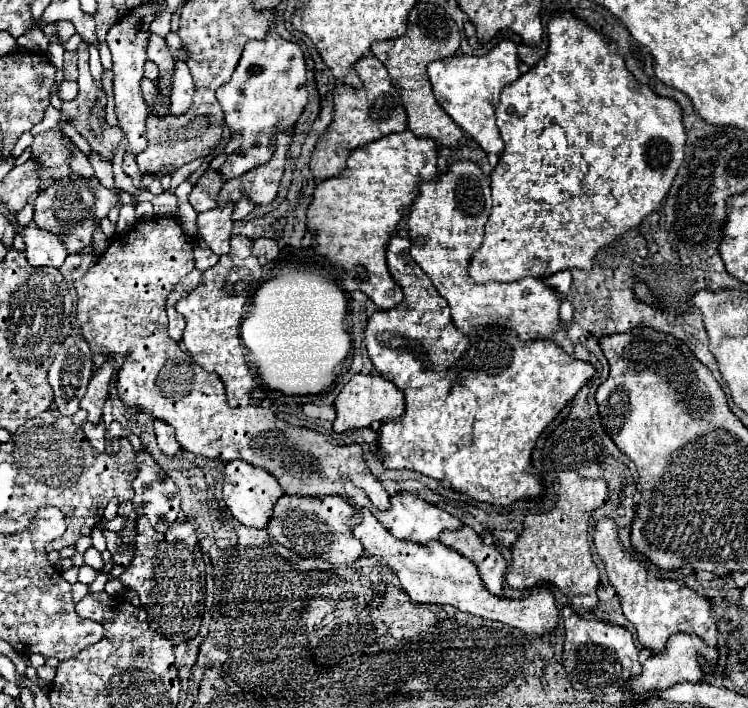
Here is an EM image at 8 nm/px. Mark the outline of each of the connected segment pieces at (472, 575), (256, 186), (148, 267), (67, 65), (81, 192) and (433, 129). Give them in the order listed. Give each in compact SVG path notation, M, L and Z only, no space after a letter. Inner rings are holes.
M352 504L352 508L362 518L362 522L354 526L354 536L362 542L364 550L368 554L376 556L382 564L388 564L398 574L400 584L404 586L410 600L414 600L418 604L450 604L462 612L470 612L470 614L482 616L482 618L490 618L490 620L498 620L498 622L516 626L526 634L528 640L542 636L546 630L556 626L558 608L556 608L552 592L544 584L540 590L532 590L532 594L526 596L524 600L498 598L486 590L486 586L482 584L482 580L478 576L476 566L460 552L446 548L440 542L432 544L432 550L430 550L428 546L420 548L414 542L394 538L390 534L390 530L384 528L368 508L358 508L356 504Z
M278 132L274 142L274 156L268 160L268 164L260 164L258 168L254 168L254 172L246 172L234 180L226 180L218 192L216 206L222 208L226 204L238 204L244 196L254 206L270 204L276 198L290 144L292 132Z
M156 216L152 220L138 222L136 228L128 234L114 236L108 250L96 260L96 264L86 272L86 276L74 282L78 294L76 320L84 332L86 342L90 344L90 350L104 356L110 356L112 352L124 356L124 362L118 372L120 398L130 406L152 410L154 418L166 420L170 426L174 426L176 438L184 450L204 458L218 458L224 462L238 458L252 466L264 468L278 480L278 484L290 496L294 494L312 496L312 498L342 496L344 500L350 502L350 498L344 492L344 486L350 480L356 488L362 488L366 492L366 496L378 510L388 510L390 494L370 474L362 458L362 448L358 444L346 444L346 446L332 444L320 432L292 426L262 406L230 408L226 402L226 390L222 386L222 378L214 376L214 372L202 370L198 364L194 364L192 356L188 356L188 352L184 352L178 346L176 340L170 340L166 332L168 318L166 318L164 304L168 294L180 282L180 278L186 276L190 270L194 270L194 254L192 254L190 238L184 234L176 218Z
M76 52L64 54L64 80L76 80Z
M70 172L66 180L54 180L46 192L38 192L34 200L34 224L52 234L64 234L64 244L70 254L82 252L92 242L94 232L94 194L90 188L90 178L84 178L76 172Z
M418 2L414 10L408 14L408 32L394 40L382 40L372 44L372 54L386 66L392 84L400 92L404 100L404 108L408 112L408 128L418 138L432 138L442 146L454 146L462 136L462 128L454 124L454 120L442 110L442 106L436 102L430 78L426 74L426 66L434 60L454 56L460 48L460 30L456 22L450 18L450 14L436 6Z

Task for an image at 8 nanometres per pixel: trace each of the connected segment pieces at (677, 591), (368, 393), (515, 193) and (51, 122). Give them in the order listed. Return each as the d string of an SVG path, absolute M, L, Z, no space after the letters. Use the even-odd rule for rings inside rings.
M600 520L594 530L594 546L600 556L600 560L606 566L606 574L610 584L616 590L616 596L620 600L624 616L636 626L638 642L652 650L654 654L662 654L666 648L666 640L670 634L686 632L696 634L702 638L708 646L718 648L718 628L710 614L710 602L696 592L692 592L688 586L682 586L674 580L658 578L654 572L644 570L640 562L636 562L630 554L626 554L618 542L616 526L612 520Z
M354 374L350 382L338 392L334 400L336 408L336 420L334 420L334 432L344 432L350 428L366 428L374 420L390 420L404 414L404 396L402 392L384 376L380 374Z
M562 14L552 18L548 24L548 40L550 48L548 54L526 74L522 74L516 82L506 86L500 96L500 104L496 108L496 124L500 128L500 136L506 144L504 154L498 160L498 166L492 172L492 214L486 222L486 234L482 246L474 252L470 260L470 276L476 284L486 282L514 282L524 276L536 276L536 278L548 278L560 270L572 270L572 268L592 268L594 256L600 252L600 248L610 246L616 238L620 238L624 232L638 228L646 216L652 212L658 212L662 206L662 200L666 198L670 184L684 160L684 146L686 146L686 128L682 122L682 108L672 98L662 98L654 94L648 86L634 80L634 76L626 70L624 58L616 54L614 44L608 44L602 34L594 32L580 20L576 20L572 14Z
M51 104L47 107L44 113L44 117L40 123L34 126L31 129L31 134L33 136L47 131L56 125L58 125L61 121L61 113L59 110L55 109Z

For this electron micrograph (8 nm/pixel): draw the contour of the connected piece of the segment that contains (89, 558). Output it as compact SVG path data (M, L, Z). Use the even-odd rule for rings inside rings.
M92 546L92 548L88 548L88 550L84 552L84 562L86 562L88 566L96 568L96 570L102 570L102 566L104 566L102 556L100 556L100 552L98 552L94 546Z

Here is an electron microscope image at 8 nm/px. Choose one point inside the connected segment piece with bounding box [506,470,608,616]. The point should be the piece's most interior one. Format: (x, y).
(553, 547)

